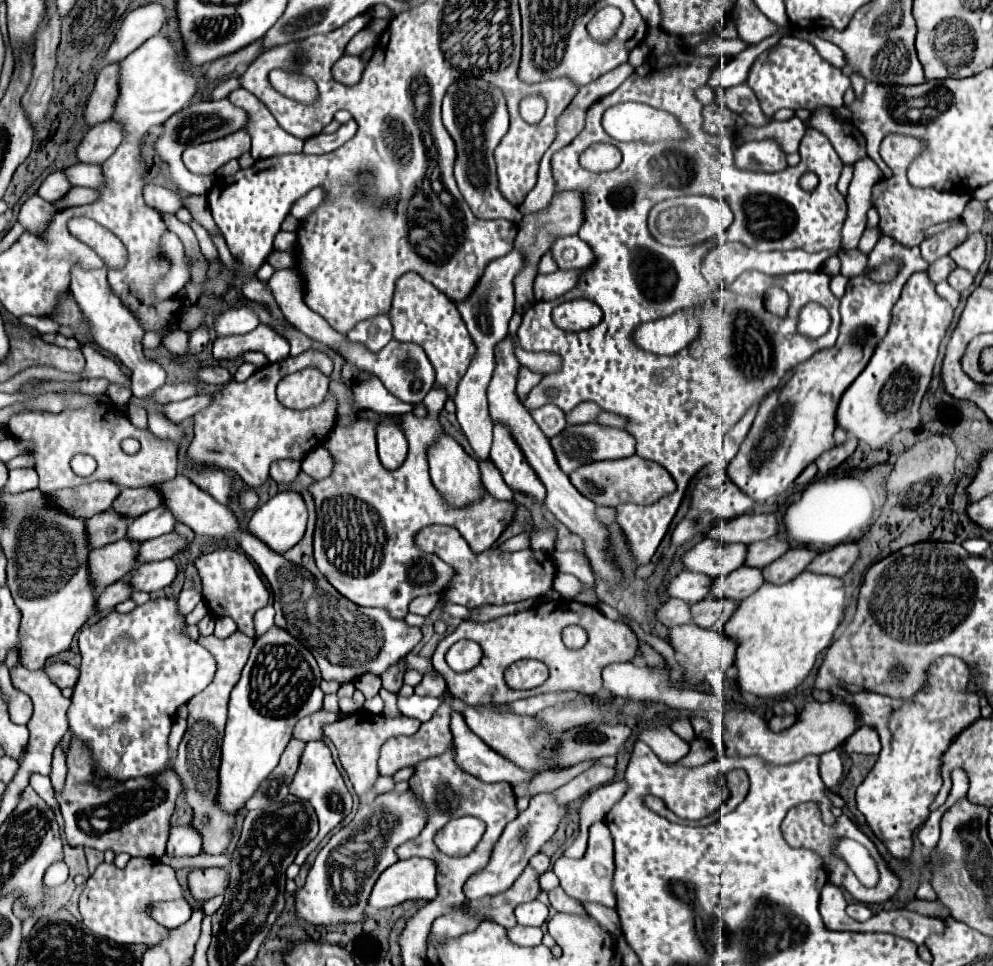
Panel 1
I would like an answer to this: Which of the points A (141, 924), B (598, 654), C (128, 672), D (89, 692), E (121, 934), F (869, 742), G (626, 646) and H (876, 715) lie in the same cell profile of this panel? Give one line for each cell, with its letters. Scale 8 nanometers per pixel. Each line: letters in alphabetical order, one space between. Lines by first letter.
A E
B G
C D
F
H

